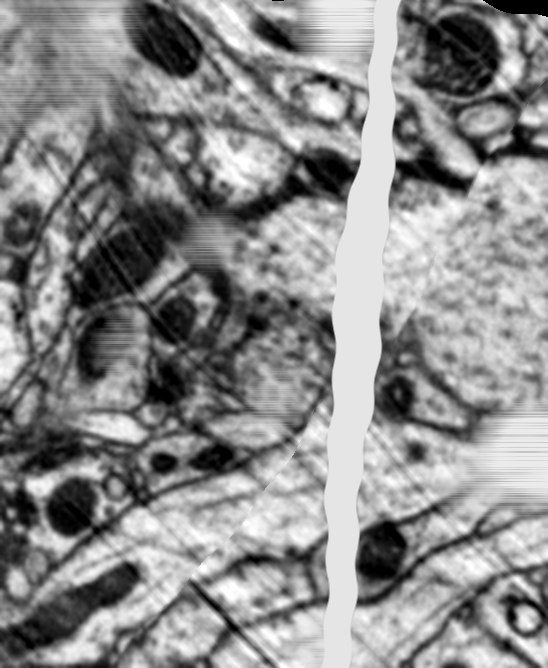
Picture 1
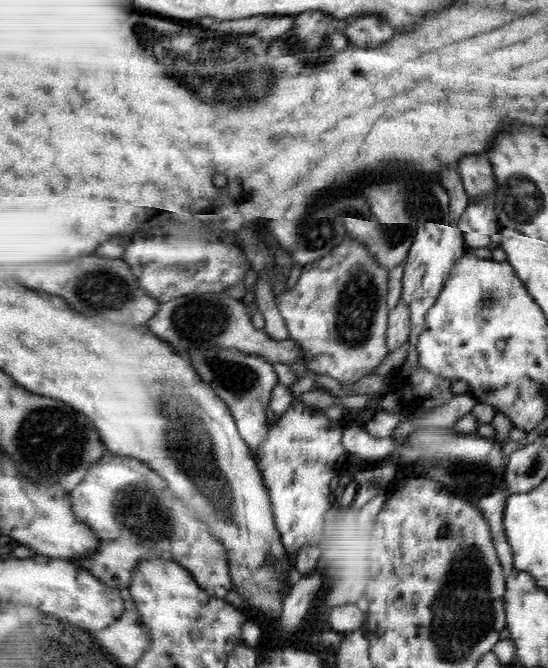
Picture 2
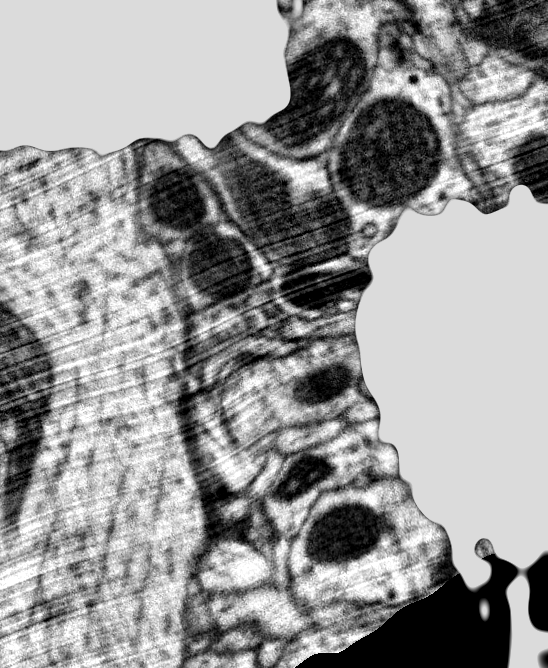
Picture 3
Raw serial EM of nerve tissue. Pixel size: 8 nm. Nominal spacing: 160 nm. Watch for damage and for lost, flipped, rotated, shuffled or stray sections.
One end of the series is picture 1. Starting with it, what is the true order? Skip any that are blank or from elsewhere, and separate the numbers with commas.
1, 2, 3

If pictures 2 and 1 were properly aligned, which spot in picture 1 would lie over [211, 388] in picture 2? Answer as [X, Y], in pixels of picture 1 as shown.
[183, 489]

